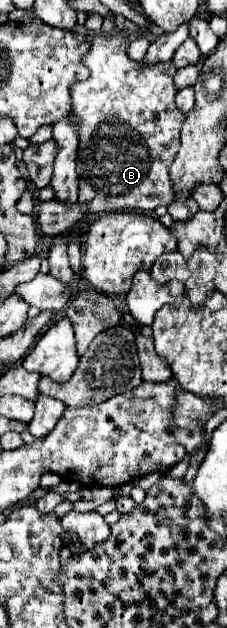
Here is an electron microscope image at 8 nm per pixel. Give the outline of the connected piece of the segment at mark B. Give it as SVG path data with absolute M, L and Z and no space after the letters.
M97 33L89 37L91 41L91 49L89 53L83 57L83 65L89 67L91 75L87 81L83 83L75 83L71 85L71 115L77 121L77 133L79 133L79 151L77 151L77 173L79 173L79 203L85 205L87 213L103 213L103 211L115 211L115 209L133 209L133 211L153 211L161 205L169 205L171 203L171 179L167 177L167 169L171 167L171 161L175 159L177 151L179 151L179 131L183 125L183 113L175 107L175 63L167 61L163 65L151 65L151 69L139 69L139 63L131 61L127 57L127 45L131 41L129 35L105 35L105 33Z

